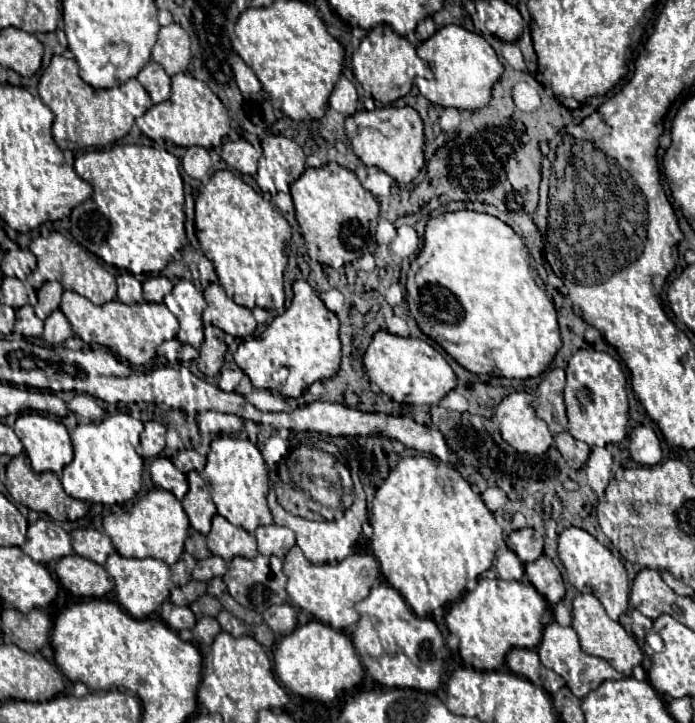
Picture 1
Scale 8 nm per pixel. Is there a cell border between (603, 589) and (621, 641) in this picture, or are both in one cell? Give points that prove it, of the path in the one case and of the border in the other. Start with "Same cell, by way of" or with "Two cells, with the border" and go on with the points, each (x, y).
Two cells, with the border (578, 593), (593, 593), (598, 598), (598, 601), (602, 603), (604, 609), (606, 609), (606, 613), (610, 616), (610, 619), (621, 621)

